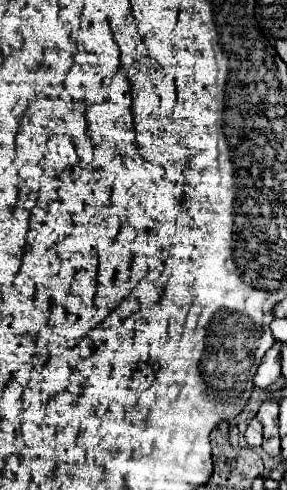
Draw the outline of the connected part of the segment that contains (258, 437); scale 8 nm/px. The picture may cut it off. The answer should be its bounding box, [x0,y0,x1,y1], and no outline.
[244,419,262,447]

